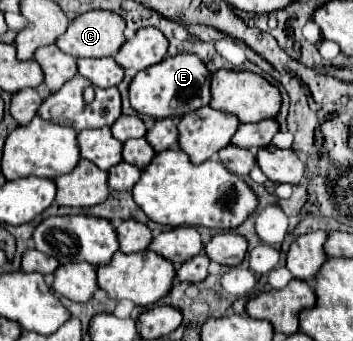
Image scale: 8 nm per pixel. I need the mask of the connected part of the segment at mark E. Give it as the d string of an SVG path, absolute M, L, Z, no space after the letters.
M194 54L164 58L162 62L138 72L130 82L130 102L140 114L154 118L180 118L184 112L196 110L210 102L210 72Z

